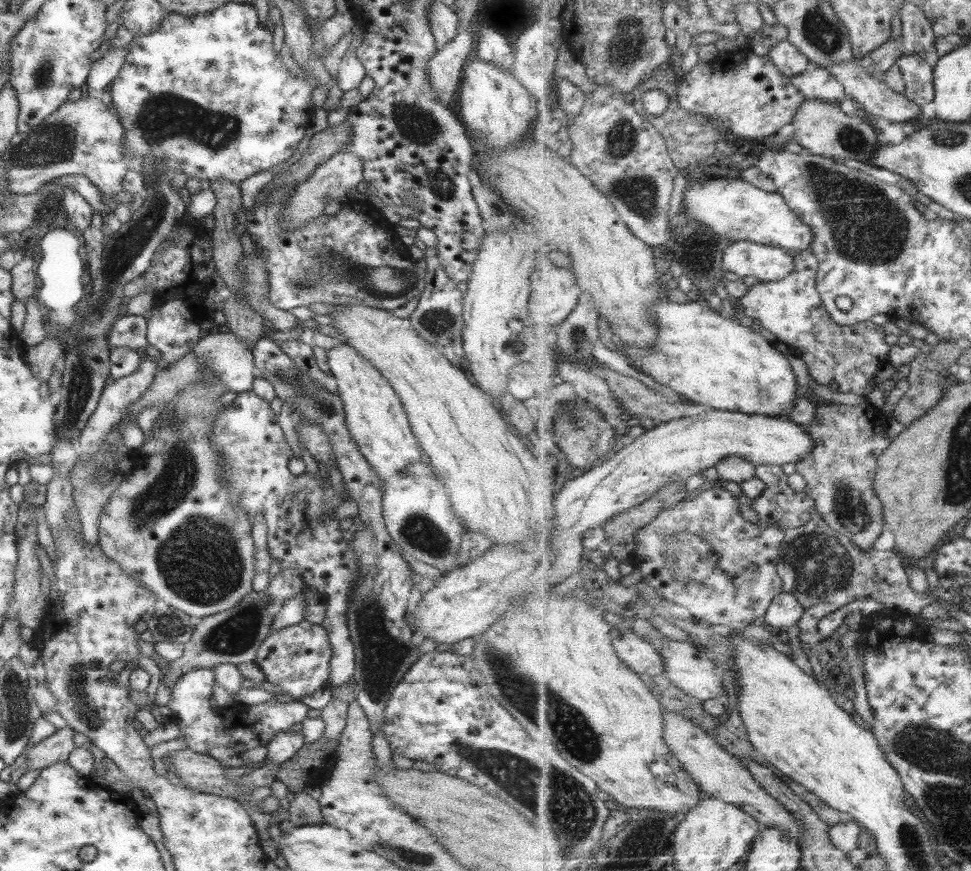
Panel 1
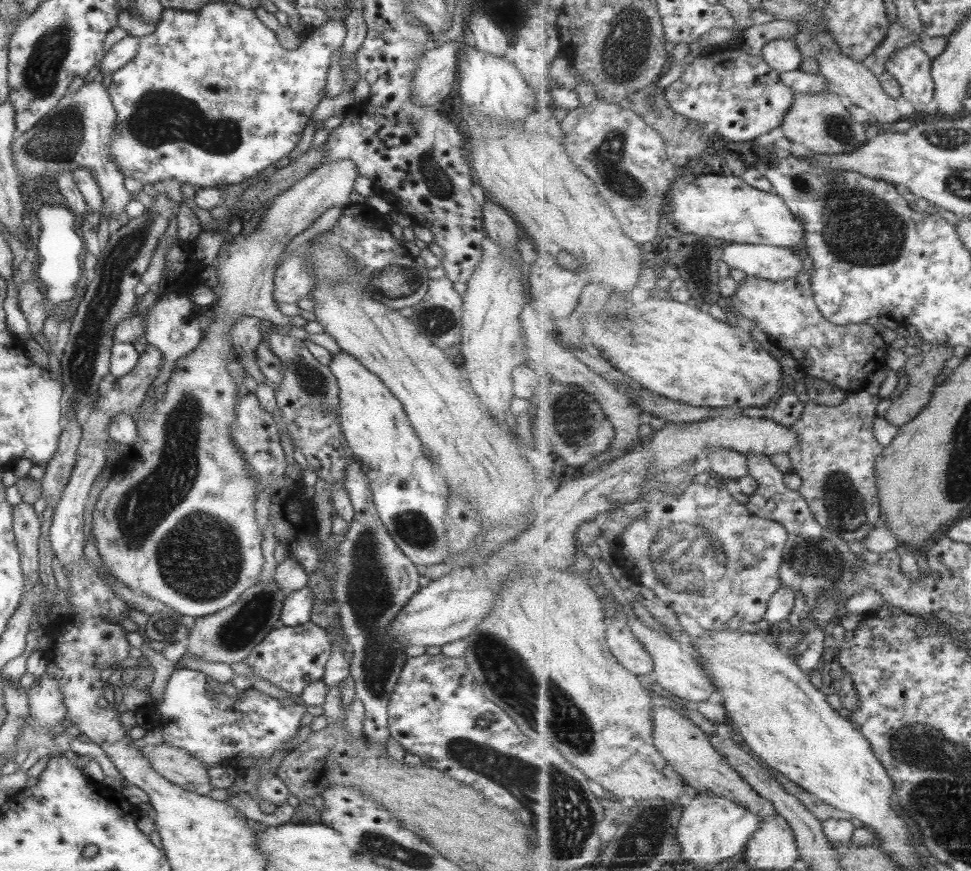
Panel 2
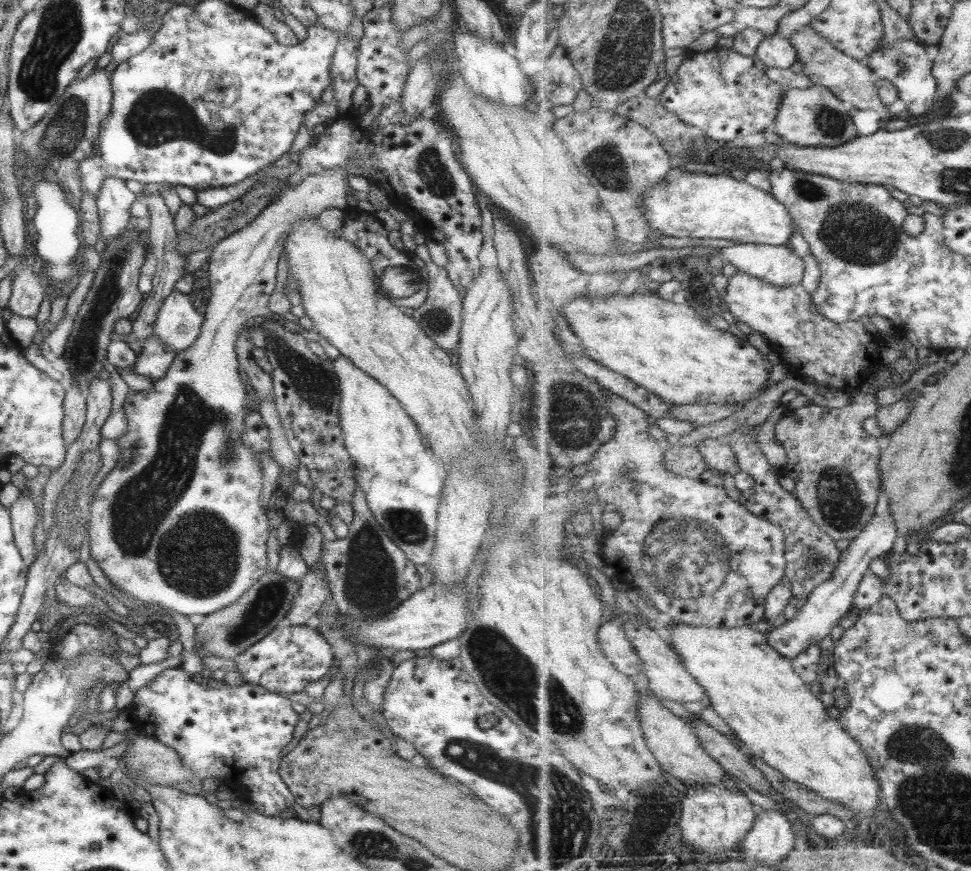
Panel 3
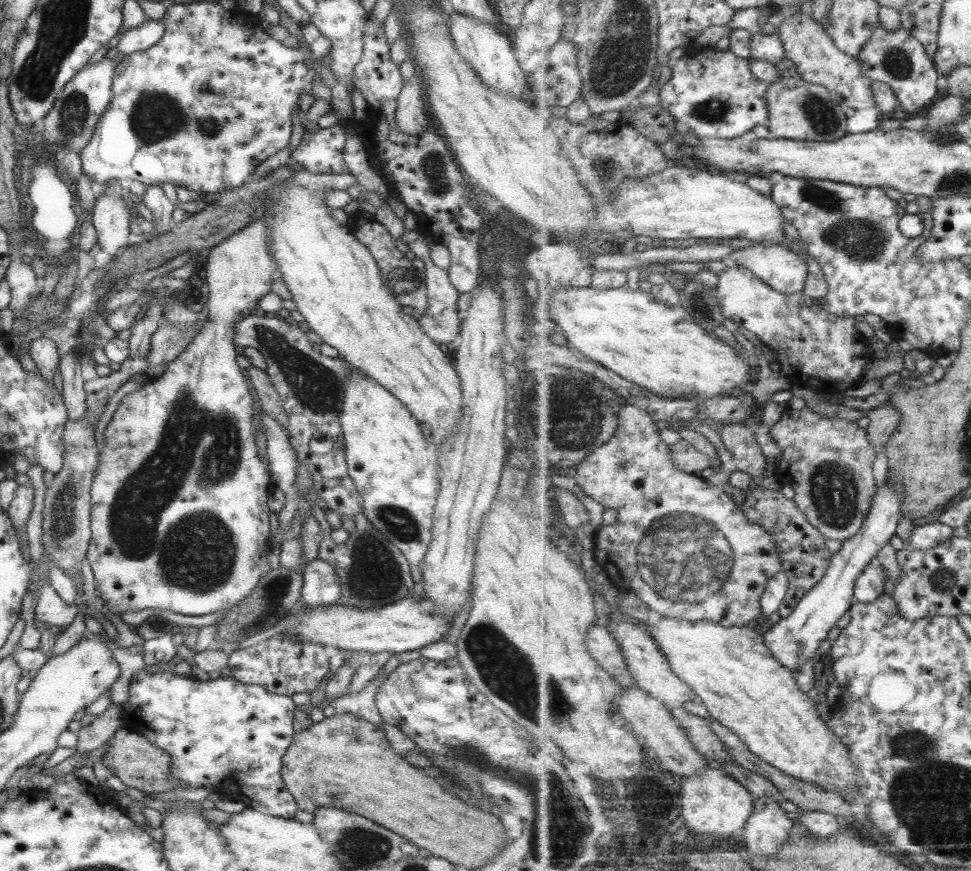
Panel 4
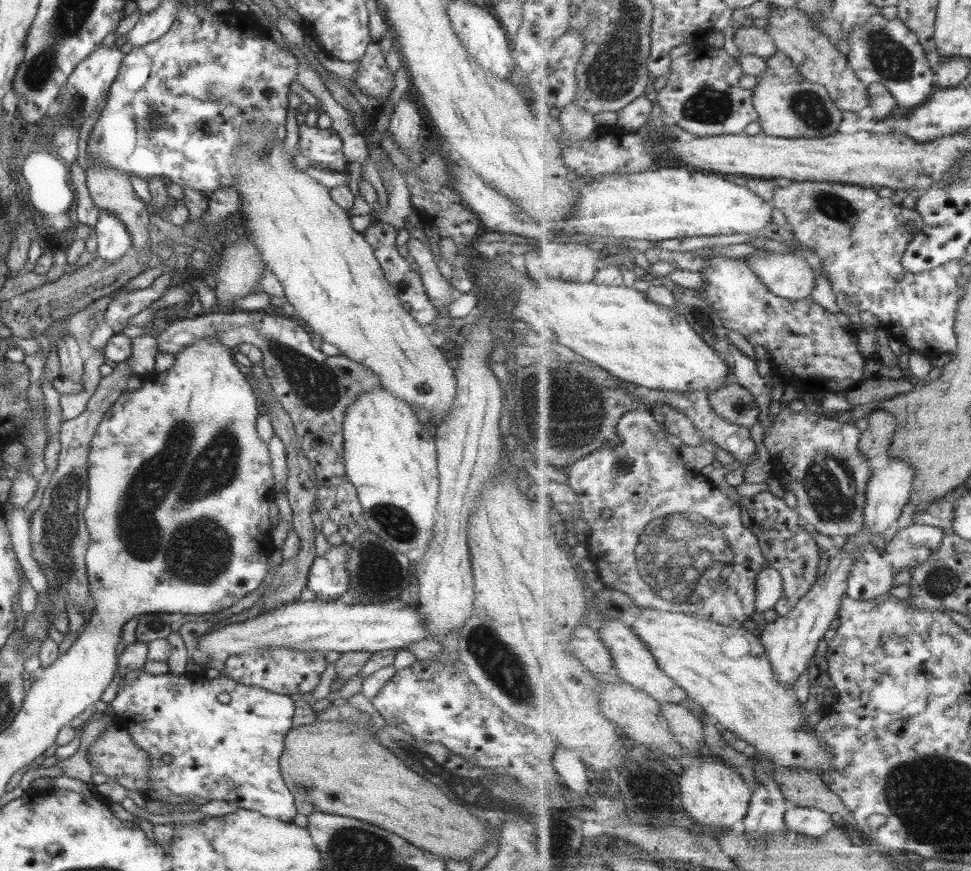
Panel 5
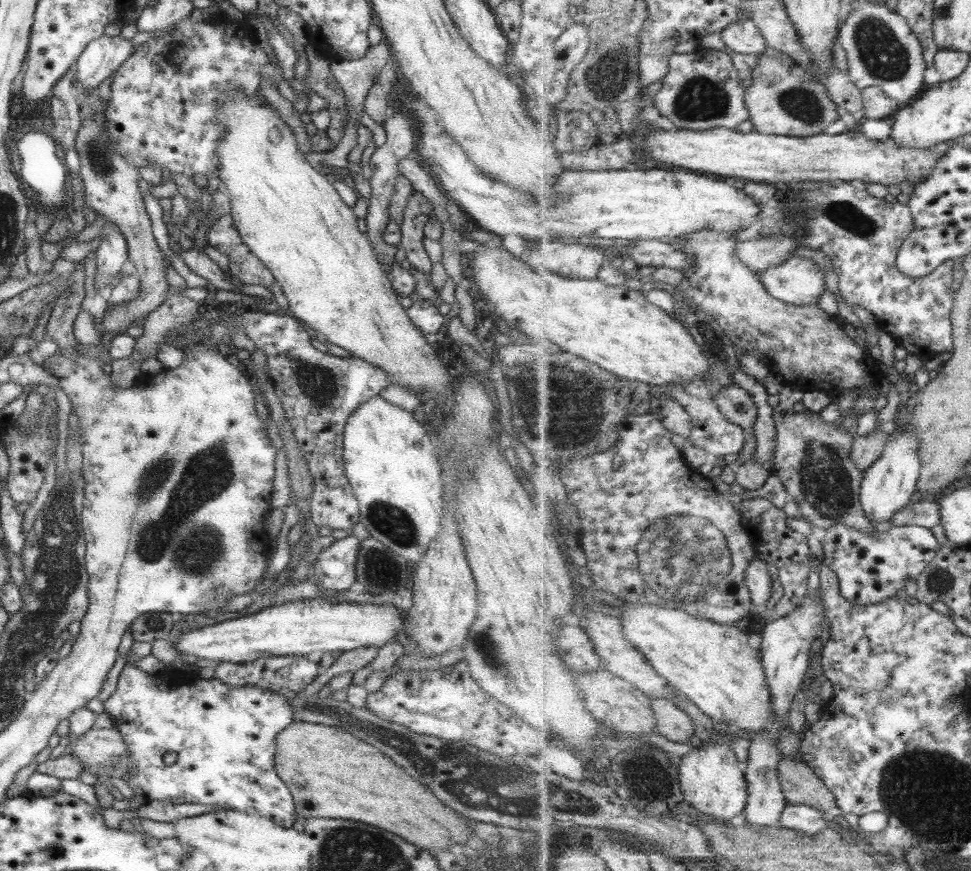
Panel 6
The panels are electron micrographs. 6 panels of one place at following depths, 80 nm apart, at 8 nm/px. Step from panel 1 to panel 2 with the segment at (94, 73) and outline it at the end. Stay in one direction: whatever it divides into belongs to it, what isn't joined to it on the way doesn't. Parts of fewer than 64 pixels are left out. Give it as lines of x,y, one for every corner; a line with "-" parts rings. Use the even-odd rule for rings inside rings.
130,34
111,45
110,49
104,52
103,58
97,64
100,76
93,81
108,82
109,76
118,68
121,68
138,49
138,37

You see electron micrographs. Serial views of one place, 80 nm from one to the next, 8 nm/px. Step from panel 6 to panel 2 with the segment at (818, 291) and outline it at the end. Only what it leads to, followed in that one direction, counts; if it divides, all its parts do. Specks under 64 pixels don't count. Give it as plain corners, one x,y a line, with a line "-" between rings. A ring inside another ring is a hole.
727,243
723,248
722,263
742,270
747,276
781,282
799,276
804,269
795,249
740,243

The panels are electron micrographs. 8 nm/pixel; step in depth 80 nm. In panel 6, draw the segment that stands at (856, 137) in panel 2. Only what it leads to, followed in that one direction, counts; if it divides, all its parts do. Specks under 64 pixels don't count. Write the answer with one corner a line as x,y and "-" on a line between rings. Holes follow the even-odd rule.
767,47
758,54
757,66
750,72
750,77
752,77
752,85
746,88
745,100
752,115
750,122
755,131
781,136
815,136
840,118
837,112
838,104
833,102
828,88
823,83
817,82
813,75
798,65
789,53

